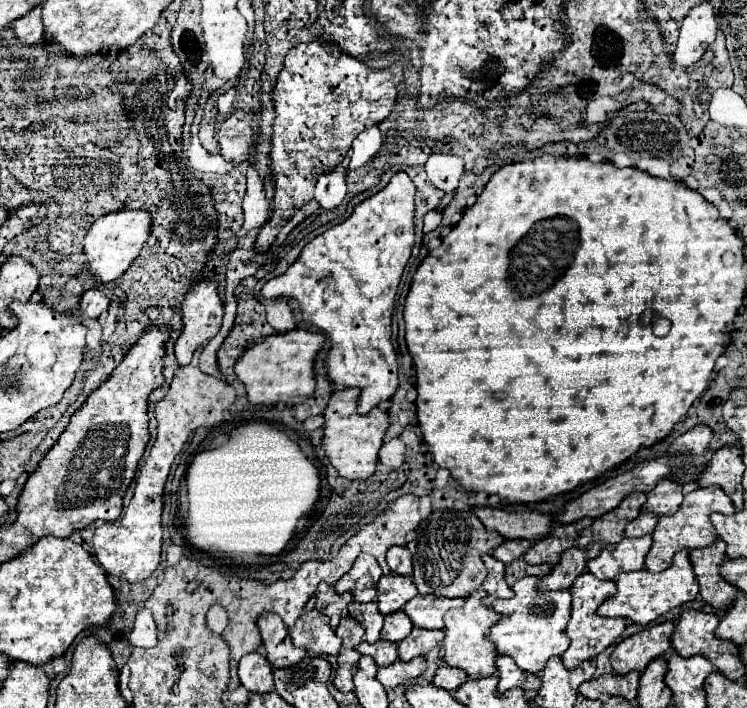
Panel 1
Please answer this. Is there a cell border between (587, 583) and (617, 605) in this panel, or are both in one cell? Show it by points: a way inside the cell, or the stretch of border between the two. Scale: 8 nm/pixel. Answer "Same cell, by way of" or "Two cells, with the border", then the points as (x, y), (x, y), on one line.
Two cells, with the border (616, 582), (617, 592), (613, 597), (607, 599), (597, 611), (603, 617), (623, 618), (626, 620)

